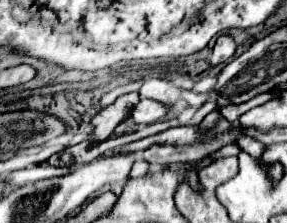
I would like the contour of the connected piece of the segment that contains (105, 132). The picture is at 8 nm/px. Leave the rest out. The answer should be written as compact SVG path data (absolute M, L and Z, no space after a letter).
M125 93L115 103L103 107L91 121L95 125L93 141L97 141L97 143L105 141L119 123L129 119L129 113L137 103L139 103L139 93Z

